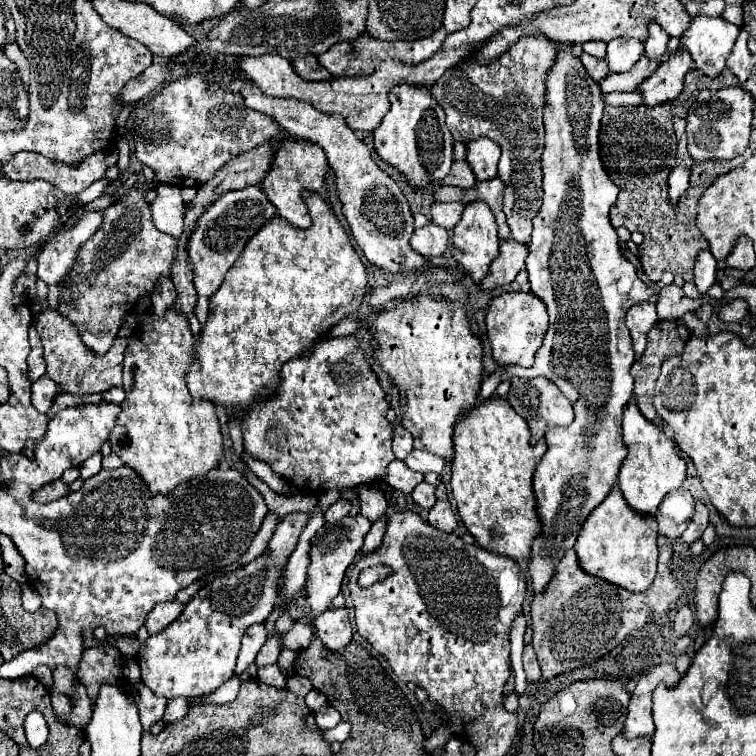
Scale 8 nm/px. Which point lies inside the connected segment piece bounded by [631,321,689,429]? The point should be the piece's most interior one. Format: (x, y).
(668, 338)

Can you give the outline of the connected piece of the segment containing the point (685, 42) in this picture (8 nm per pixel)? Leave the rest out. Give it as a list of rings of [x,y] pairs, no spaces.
[[[697,15],[683,33],[681,47],[691,53],[697,69],[709,77],[717,77],[725,67],[737,35],[739,29],[725,19]]]

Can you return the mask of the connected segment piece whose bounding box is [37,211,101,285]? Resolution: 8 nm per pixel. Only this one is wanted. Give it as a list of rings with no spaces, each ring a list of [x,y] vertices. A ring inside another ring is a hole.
[[[85,211],[73,227],[61,227],[37,251],[37,277],[47,285],[57,285],[73,267],[77,251],[101,225],[101,211]]]

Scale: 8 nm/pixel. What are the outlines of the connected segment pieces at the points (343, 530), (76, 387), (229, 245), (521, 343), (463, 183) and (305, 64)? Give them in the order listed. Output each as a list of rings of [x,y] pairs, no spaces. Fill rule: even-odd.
[[[349,515],[337,523],[327,523],[317,533],[317,539],[313,539],[311,563],[307,571],[307,601],[315,615],[321,615],[321,611],[327,611],[331,607],[333,597],[341,591],[341,581],[345,577],[345,571],[353,563],[353,557],[361,549],[369,529],[371,529],[369,519],[365,519],[363,515],[355,515],[355,517]]]
[[[47,309],[35,315],[33,325],[43,345],[43,359],[47,363],[45,375],[51,381],[55,381],[63,393],[83,397],[89,393],[105,393],[107,389],[121,385],[121,363],[123,351],[127,347],[127,337],[117,337],[105,355],[93,355],[93,351],[89,351],[81,343],[81,337],[77,337],[77,329],[69,321],[61,319],[61,315],[55,309]]]
[[[257,185],[223,195],[221,201],[209,207],[209,211],[197,223],[193,239],[189,239],[189,267],[193,267],[195,273],[193,281],[197,295],[211,297],[217,291],[217,287],[225,279],[225,273],[233,267],[239,253],[243,251],[245,243],[261,229],[261,225],[265,225],[275,215],[277,211],[273,209],[273,203],[269,203],[265,193]]]
[[[503,293],[495,297],[489,303],[487,311],[487,337],[491,341],[493,349],[493,359],[505,367],[505,365],[521,365],[521,367],[531,367],[533,357],[537,349],[541,347],[541,335],[545,333],[547,321],[547,311],[545,303],[541,299],[533,299],[533,293]]]
[[[455,161],[449,175],[441,181],[437,181],[435,185],[451,185],[451,187],[459,187],[459,189],[471,189],[475,185],[475,175],[469,167],[467,161]]]
[[[307,55],[303,59],[295,59],[293,61],[293,69],[305,81],[327,81],[331,77],[329,71],[325,71],[325,67],[321,67],[321,63],[317,61],[315,55]]]

